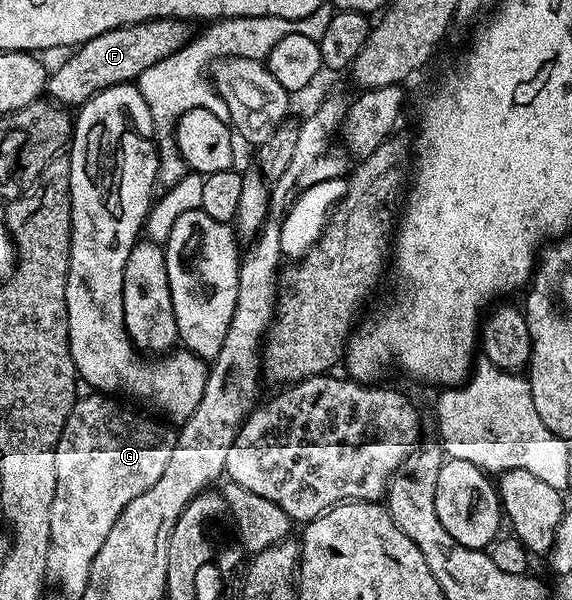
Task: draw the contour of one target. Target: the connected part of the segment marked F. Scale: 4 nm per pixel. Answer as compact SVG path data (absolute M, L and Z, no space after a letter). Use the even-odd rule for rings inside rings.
M148 20L107 30L107 34L95 34L95 38L76 45L66 55L70 56L54 72L52 69L48 73L48 99L58 106L76 110L99 94L99 90L136 81L147 66L153 66L176 48L182 48L191 38L189 28L191 24L187 20Z

